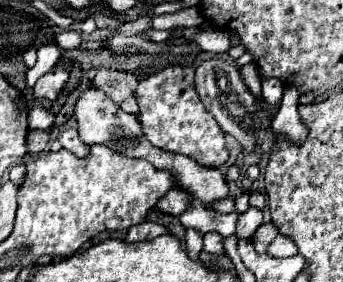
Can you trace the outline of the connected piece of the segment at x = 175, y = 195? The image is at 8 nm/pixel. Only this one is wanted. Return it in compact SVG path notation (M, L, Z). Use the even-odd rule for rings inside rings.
M172 188L156 206L158 206L158 210L162 210L162 212L166 212L166 214L180 216L182 212L188 210L188 206L190 206L190 196L188 196L188 192L184 192L182 188Z

